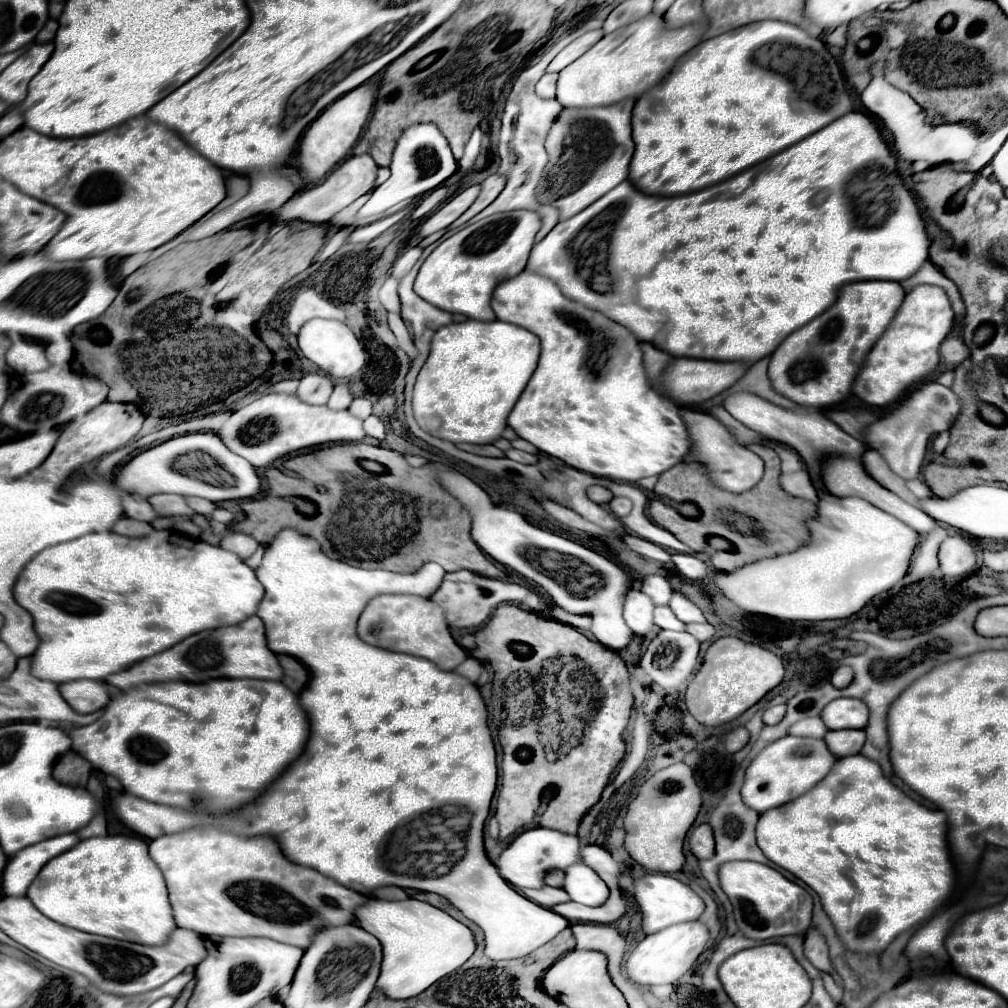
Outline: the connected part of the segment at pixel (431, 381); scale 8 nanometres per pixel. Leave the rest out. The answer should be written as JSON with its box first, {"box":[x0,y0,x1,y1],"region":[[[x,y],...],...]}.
{"box":[414,321,540,443],"region":[[[464,321],[440,327],[432,337],[430,357],[424,363],[414,387],[414,417],[418,425],[434,437],[452,443],[494,443],[506,429],[508,413],[530,381],[540,359],[540,339],[524,327],[504,321]]]}

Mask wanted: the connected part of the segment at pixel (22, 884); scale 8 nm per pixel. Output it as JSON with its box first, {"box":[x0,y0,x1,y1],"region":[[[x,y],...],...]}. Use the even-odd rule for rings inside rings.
{"box":[2,833,80,897],"region":[[[66,833],[66,835],[40,841],[36,845],[30,845],[20,853],[16,853],[4,869],[2,893],[8,897],[24,897],[30,883],[38,875],[38,871],[56,855],[72,849],[78,841],[80,839],[76,833]]]}

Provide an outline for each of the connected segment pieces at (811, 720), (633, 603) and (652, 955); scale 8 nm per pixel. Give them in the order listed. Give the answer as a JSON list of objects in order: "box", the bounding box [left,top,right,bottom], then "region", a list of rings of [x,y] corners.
[{"box":[788,717,828,739],"region":[[[808,717],[808,719],[802,719],[798,723],[794,723],[790,729],[788,729],[790,735],[800,735],[800,737],[816,737],[816,739],[822,739],[824,733],[828,733],[824,721],[820,721],[820,717]]]},{"box":[624,589,656,637],"region":[[[632,589],[626,595],[624,621],[634,631],[634,635],[638,635],[638,637],[644,637],[650,631],[654,631],[656,625],[654,625],[654,605],[652,605],[652,599],[648,595],[644,595],[642,591]]]},{"box":[626,921,708,985],"region":[[[688,921],[678,923],[672,927],[666,927],[658,933],[646,935],[636,949],[630,953],[626,961],[626,973],[628,977],[638,985],[664,985],[664,983],[676,983],[698,959],[698,955],[704,951],[708,943],[708,927],[700,921]]]}]

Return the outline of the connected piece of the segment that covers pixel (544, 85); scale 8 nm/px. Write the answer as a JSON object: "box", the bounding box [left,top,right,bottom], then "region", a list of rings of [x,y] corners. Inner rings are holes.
{"box":[536,73,558,99],"region":[[[546,73],[536,83],[536,95],[542,99],[552,99],[556,95],[556,81],[558,81],[558,73]]]}

